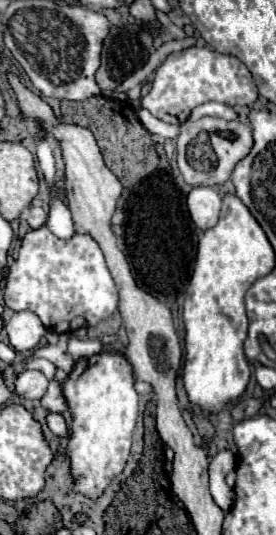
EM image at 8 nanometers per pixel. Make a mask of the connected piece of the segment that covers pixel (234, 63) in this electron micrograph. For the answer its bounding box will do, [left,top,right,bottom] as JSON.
[141,46,257,124]

